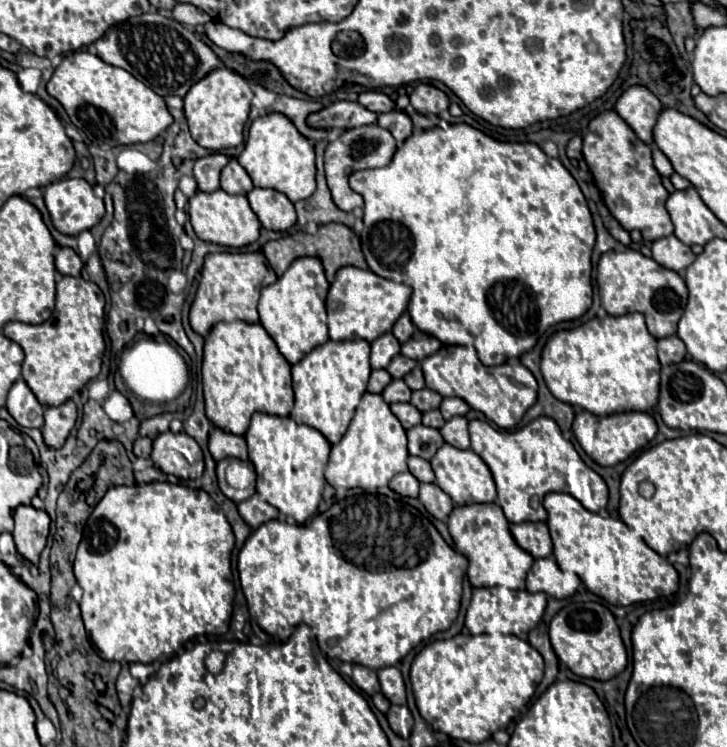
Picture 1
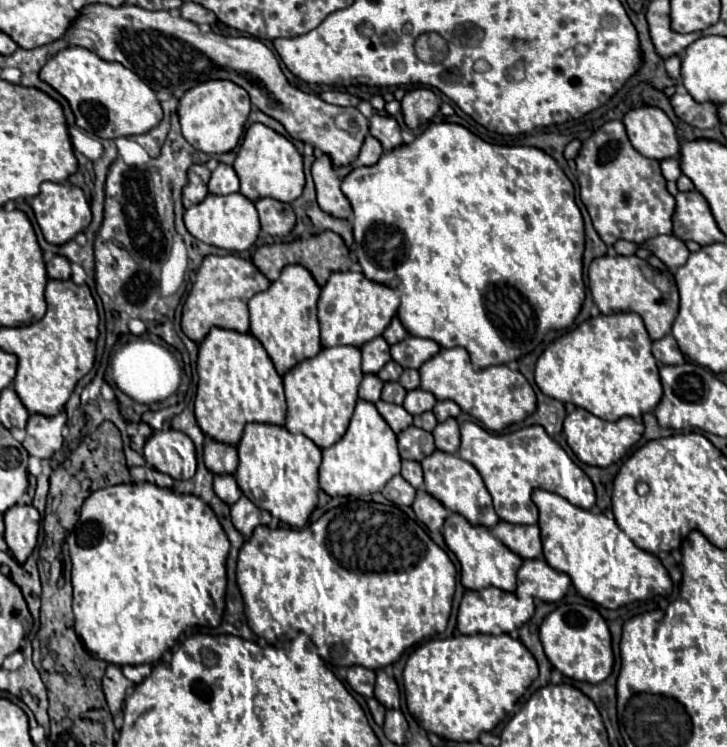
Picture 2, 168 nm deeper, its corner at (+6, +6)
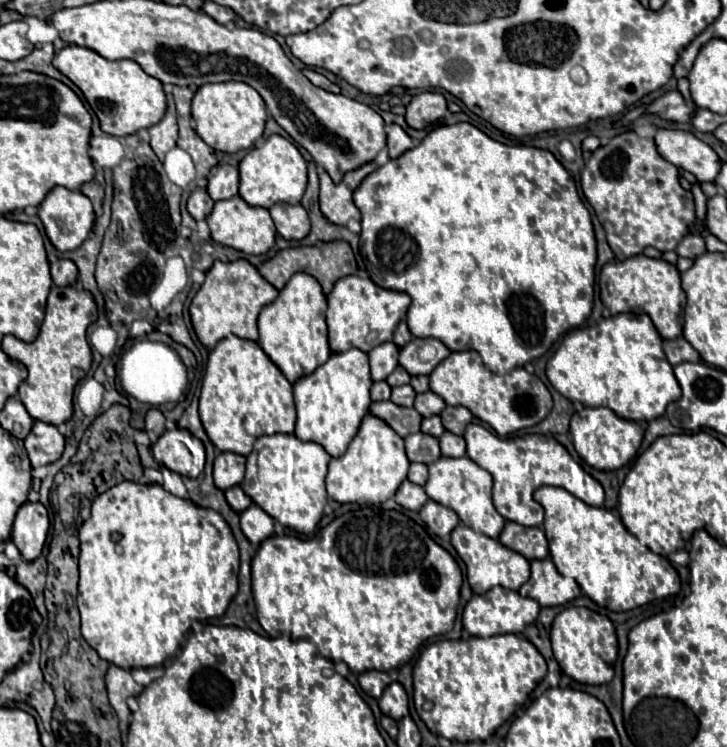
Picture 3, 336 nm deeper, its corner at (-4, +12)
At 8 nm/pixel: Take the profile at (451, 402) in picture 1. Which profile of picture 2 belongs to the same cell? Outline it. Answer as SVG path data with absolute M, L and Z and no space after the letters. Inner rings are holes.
M442 400L442 402L436 402L436 406L434 406L434 416L438 418L438 422L444 422L448 416L458 416L462 410L460 410L460 406L456 404L456 402L452 402L452 400Z

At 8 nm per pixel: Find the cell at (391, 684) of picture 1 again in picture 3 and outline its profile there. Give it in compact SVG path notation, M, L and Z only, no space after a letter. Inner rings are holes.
M394 682L384 690L384 694L380 698L380 710L384 716L390 716L392 720L400 720L400 718L408 716L408 696L406 696L402 684Z

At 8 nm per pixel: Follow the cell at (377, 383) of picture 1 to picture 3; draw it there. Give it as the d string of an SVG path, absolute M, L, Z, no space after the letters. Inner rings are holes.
M374 382L372 384L372 400L390 400L390 386L386 382Z

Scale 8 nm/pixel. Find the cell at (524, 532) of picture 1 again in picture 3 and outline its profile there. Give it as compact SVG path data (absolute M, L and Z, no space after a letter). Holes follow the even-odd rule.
M506 522L500 534L500 542L506 548L522 554L526 560L548 558L548 542L542 528L524 528L520 524Z

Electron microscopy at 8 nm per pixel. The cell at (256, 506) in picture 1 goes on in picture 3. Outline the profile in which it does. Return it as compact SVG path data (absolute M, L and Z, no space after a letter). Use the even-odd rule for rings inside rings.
M252 504L246 512L240 514L240 526L252 546L260 546L266 538L272 538L276 532L276 522L264 510L256 508L256 504Z

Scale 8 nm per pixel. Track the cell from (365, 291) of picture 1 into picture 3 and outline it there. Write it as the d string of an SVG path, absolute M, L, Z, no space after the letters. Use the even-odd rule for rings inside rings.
M346 276L338 280L328 294L328 340L332 352L346 352L350 348L358 348L362 352L370 352L372 348L390 342L396 326L406 316L410 306L410 296L404 292L394 292L376 286L370 278Z

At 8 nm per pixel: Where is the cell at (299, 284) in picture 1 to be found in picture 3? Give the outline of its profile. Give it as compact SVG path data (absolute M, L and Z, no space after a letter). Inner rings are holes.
M298 272L280 290L278 298L272 304L264 306L258 316L258 330L260 330L258 346L292 384L302 376L312 374L332 354L328 346L324 314L326 314L326 296L322 294L320 284L312 276Z

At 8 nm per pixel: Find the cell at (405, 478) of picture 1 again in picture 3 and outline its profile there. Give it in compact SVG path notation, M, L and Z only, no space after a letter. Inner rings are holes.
M404 480L404 482L402 482L402 486L398 488L398 492L396 492L394 500L396 500L402 508L418 512L418 510L428 502L428 496L426 496L424 488L420 488L420 486L416 486L416 484L412 484L412 482Z

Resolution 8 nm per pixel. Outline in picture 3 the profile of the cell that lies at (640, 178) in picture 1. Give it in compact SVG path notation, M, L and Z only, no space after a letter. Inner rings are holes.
M634 132L614 136L606 146L598 148L590 156L580 174L580 184L586 200L590 202L600 224L604 226L606 240L616 254L616 260L626 260L628 256L642 254L646 246L654 246L660 252L674 250L678 242L690 232L690 226L696 222L692 192L680 186L678 168L660 156L654 138L638 138Z

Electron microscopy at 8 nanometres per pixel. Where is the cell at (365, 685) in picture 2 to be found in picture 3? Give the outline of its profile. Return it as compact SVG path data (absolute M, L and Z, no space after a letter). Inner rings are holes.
M370 670L370 672L364 672L358 676L358 684L360 688L372 696L372 698L380 698L384 688L388 684L392 684L392 678L386 674L386 672L376 672L376 670Z

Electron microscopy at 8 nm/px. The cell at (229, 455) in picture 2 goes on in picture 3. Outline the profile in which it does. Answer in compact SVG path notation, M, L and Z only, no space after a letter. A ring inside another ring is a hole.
M220 452L214 460L214 484L218 490L228 490L238 486L244 478L246 458L232 452Z

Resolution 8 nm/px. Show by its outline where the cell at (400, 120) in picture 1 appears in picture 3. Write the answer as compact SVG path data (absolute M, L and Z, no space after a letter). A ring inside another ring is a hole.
M390 124L386 126L386 132L388 132L388 156L390 158L398 158L400 154L404 154L406 150L414 146L412 138L400 126Z

